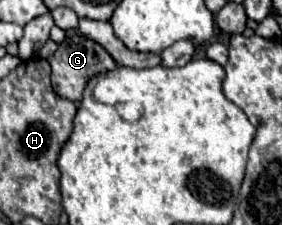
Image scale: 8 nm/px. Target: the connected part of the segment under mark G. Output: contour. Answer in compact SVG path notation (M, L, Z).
M70 34L64 38L64 42L58 44L58 50L48 58L50 66L52 66L52 88L60 98L72 100L72 102L80 102L82 100L82 92L86 88L86 82L90 78L94 78L94 74L102 74L108 70L116 68L116 62L112 60L112 56L96 42L80 36L80 34Z

